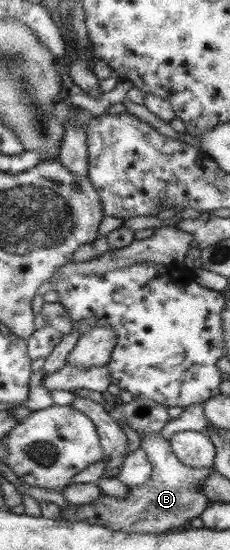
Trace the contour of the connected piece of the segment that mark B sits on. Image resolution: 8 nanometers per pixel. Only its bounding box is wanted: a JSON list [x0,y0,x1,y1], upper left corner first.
[60,433,213,533]

